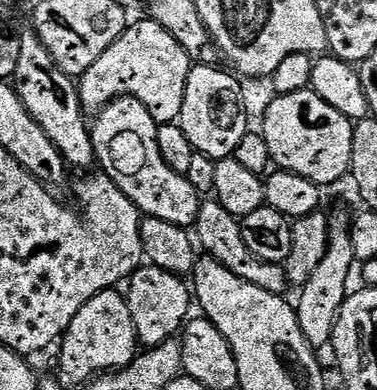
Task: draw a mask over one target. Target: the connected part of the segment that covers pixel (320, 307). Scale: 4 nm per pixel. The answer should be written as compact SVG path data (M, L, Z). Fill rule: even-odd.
M348 229L332 231L329 240L329 249L326 255L323 256L322 262L319 263L318 267L315 268L313 274L305 285L300 287L301 299L295 302L295 309L297 311L297 319L301 325L301 331L303 336L314 348L322 348L321 346L328 347L333 340L333 330L337 327L337 318L341 314L341 307L345 304L347 297L347 289L345 285L349 282L349 273L352 272L354 266L355 270L355 259L353 257L353 240Z

